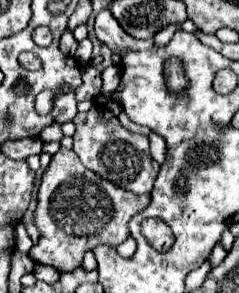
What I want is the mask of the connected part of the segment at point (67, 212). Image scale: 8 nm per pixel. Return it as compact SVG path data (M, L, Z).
M60 147L60 151L52 157L52 161L42 177L42 185L38 191L38 207L34 211L34 225L40 231L40 239L38 239L36 247L32 247L28 251L28 257L36 263L52 265L58 271L72 271L82 265L82 257L86 251L90 251L98 245L118 247L128 237L128 221L136 213L140 213L144 207L148 207L148 203L150 203L150 193L136 195L136 193L130 193L130 191L98 177L96 173L88 171L80 163L78 155L72 149Z

